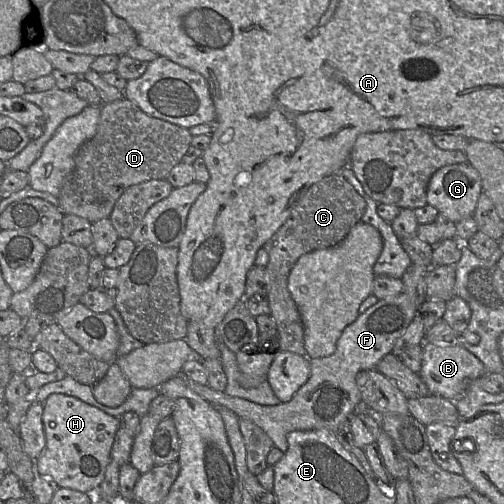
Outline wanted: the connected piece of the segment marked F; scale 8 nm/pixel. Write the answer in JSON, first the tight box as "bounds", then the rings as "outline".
{"bounds":[183,292,419,452],"outline":[[[406,292],[379,299],[343,330],[332,355],[309,360],[309,379],[288,402],[264,406],[229,396],[208,385],[201,385],[189,378],[183,378],[190,390],[211,406],[228,409],[240,420],[252,421],[271,438],[275,448],[285,452],[288,445],[287,435],[292,431],[327,429],[336,432],[346,424],[357,405],[362,402],[361,393],[356,385],[357,373],[375,369],[384,356],[392,353],[396,341],[404,334],[418,312],[419,307],[412,302]]]}

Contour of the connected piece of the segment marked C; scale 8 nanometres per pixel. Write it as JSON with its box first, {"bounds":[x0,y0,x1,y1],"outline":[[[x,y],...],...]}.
{"bounds":[263,171,366,356],"outline":[[[342,171],[329,175],[311,185],[291,206],[285,222],[263,245],[269,255],[265,267],[270,316],[277,326],[281,351],[306,356],[304,327],[298,308],[288,290],[288,277],[298,259],[309,252],[340,243],[351,228],[361,221],[366,209],[365,200],[342,176]]]}

